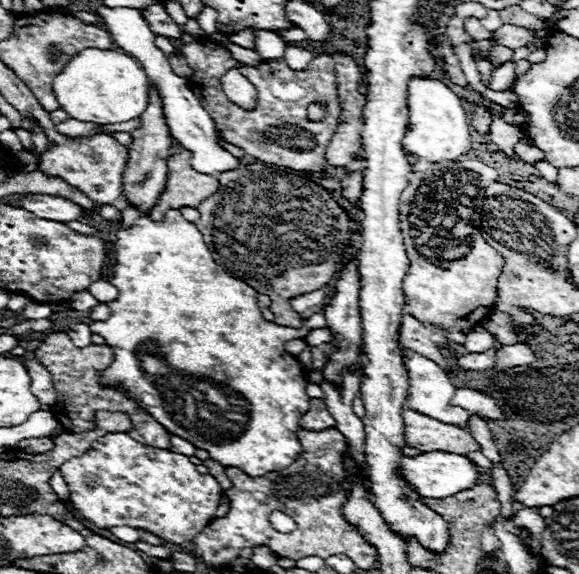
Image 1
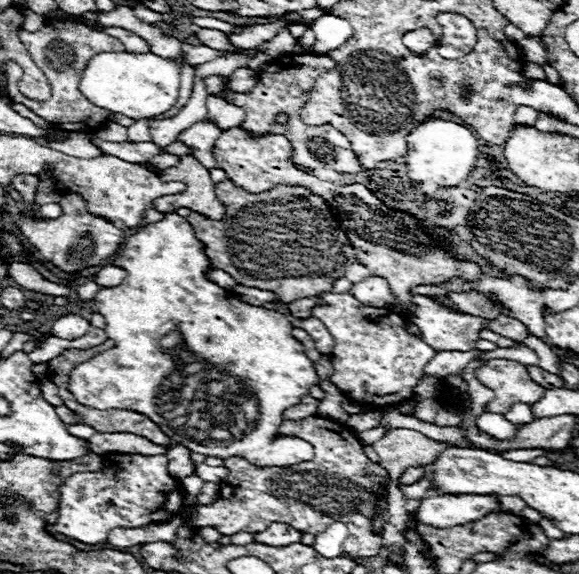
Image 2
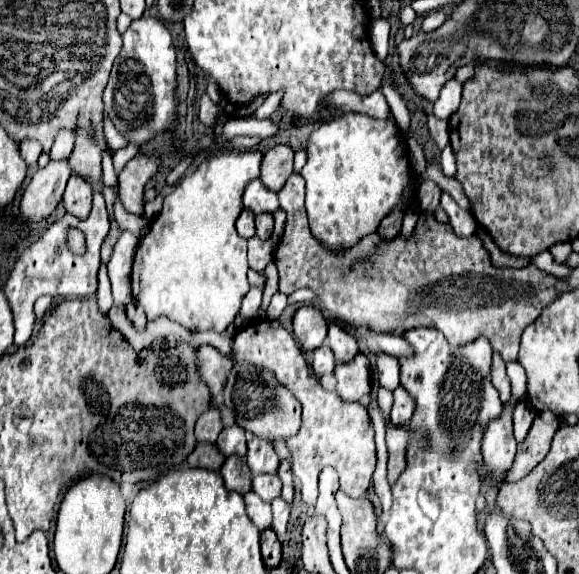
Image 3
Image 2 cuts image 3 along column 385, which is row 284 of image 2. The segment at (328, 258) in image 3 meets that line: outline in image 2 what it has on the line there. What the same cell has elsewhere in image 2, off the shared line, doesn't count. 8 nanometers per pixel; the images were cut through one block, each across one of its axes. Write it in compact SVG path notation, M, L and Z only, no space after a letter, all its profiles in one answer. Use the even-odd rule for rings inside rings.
M224 180L216 184L216 196L226 206L226 216L222 220L212 220L198 212L192 212L188 216L188 222L192 224L198 240L206 244L210 262L228 272L242 286L272 290L284 304L290 304L300 298L316 296L318 292L328 292L332 284L344 276L346 266L354 262L354 248L346 232L342 230L336 212L326 200L302 186L280 184L278 188L254 194L234 186L230 180Z

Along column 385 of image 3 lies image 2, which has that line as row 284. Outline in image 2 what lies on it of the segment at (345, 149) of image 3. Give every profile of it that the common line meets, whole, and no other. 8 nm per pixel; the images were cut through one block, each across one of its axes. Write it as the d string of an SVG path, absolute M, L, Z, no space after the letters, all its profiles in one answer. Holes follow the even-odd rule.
M170 212L170 214L164 214L160 222L146 224L144 228L140 228L136 234L128 238L128 242L124 244L124 248L120 250L118 258L112 264L126 270L128 274L120 286L100 290L94 300L96 300L98 314L106 318L106 326L104 326L106 336L110 336L116 342L116 346L86 360L84 364L78 364L72 370L68 390L74 394L74 398L80 404L92 406L98 410L122 408L122 410L142 412L150 416L150 420L154 420L162 428L162 432L166 432L172 440L204 456L218 456L218 458L242 456L250 460L250 464L258 464L264 468L266 466L292 466L292 464L302 464L314 458L314 448L306 440L296 438L296 436L278 436L278 428L284 422L282 412L294 404L300 404L302 398L308 394L308 388L314 382L318 382L314 362L310 362L310 358L306 356L304 346L290 336L292 328L284 314L268 312L262 306L240 302L234 294L220 288L218 284L212 284L212 280L206 278L206 272L214 266L204 254L204 244L194 236L194 230L186 222L186 218L178 216L176 212ZM177 330L182 332L184 347L194 356L214 366L226 368L226 372L234 372L234 376L226 374L226 378L230 378L226 382L228 386L236 382L236 386L228 388L230 392L224 398L204 400L202 410L190 412L188 424L172 428L166 424L166 420L162 420L162 416L158 416L158 410L162 404L164 388L172 386L168 378L174 378L176 361L175 356L170 352L162 351L160 340L171 331ZM150 378L156 378L156 380L150 380ZM246 384L252 390L250 394L246 394ZM254 392L260 392L260 400L256 400ZM154 396L158 396L158 404L154 404ZM186 434L190 439L184 438Z

